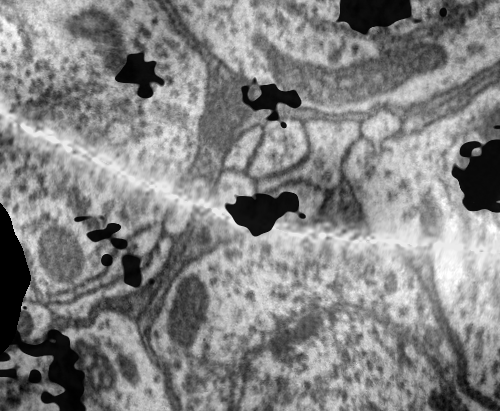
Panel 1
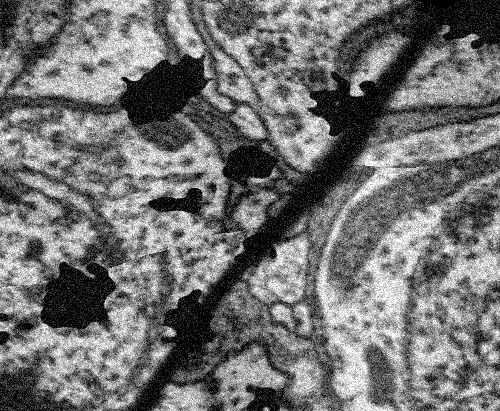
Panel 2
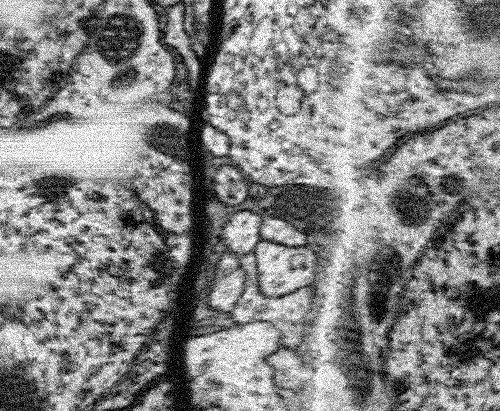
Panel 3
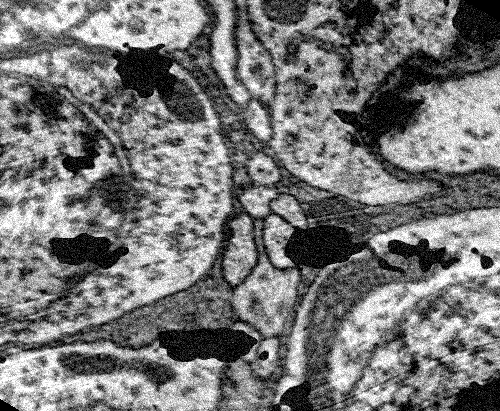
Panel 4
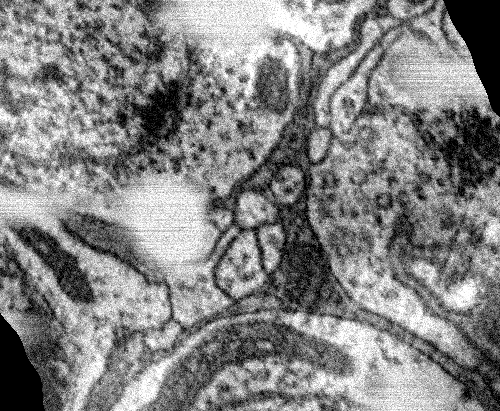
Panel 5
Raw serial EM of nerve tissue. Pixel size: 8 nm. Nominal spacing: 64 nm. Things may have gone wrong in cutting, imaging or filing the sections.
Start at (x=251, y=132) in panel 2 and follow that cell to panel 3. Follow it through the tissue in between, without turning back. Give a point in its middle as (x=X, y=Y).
(x=218, y=144)

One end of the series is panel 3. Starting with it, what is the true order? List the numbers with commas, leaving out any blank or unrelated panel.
3, 1, 5, 4, 2

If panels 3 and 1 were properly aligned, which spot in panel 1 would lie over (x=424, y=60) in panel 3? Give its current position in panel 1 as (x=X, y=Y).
(x=92, y=16)

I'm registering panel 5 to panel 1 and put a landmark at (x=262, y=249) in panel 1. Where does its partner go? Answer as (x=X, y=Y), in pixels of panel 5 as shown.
(x=229, y=175)

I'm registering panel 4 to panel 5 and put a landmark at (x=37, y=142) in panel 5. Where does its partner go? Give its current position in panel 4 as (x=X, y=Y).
(x=32, y=298)

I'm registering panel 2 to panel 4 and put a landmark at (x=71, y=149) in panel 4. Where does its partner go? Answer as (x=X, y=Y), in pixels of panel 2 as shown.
(x=45, y=228)

